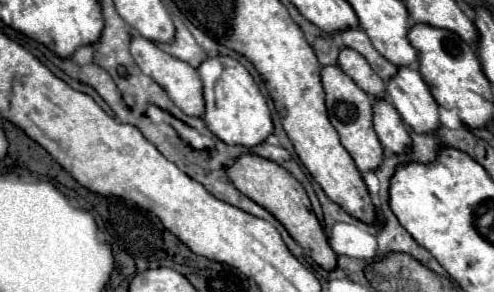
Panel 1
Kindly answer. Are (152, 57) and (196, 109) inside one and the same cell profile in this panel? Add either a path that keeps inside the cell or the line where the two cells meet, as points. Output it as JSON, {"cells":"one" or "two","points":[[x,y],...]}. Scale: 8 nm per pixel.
{"cells":"one","points":[[187,83]]}

